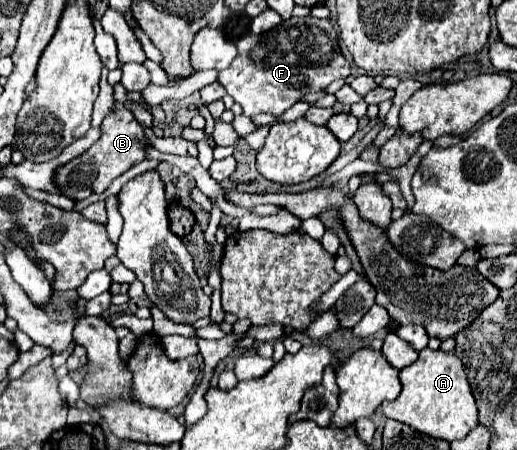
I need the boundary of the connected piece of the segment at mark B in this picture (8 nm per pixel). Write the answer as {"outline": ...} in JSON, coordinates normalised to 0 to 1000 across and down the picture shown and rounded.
{"outline":[[[230,224],[219,229],[215,251],[195,273],[195,304],[176,322],[157,349],[133,358],[106,384],[106,407],[114,420],[137,438],[141,447],[157,447],[172,438],[176,429],[199,429],[219,398],[226,398],[234,384],[253,376],[257,367],[284,353],[284,327],[292,318],[280,309],[273,278],[261,269],[257,251]]]}

